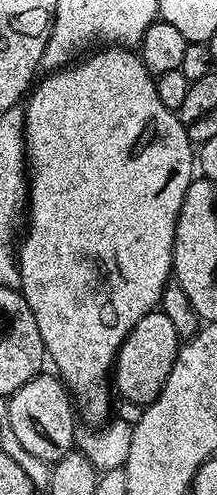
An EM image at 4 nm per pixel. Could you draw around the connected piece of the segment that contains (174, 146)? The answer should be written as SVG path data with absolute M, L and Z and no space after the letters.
M102 47L90 56L82 59L87 61L79 60L73 67L63 67L46 75L46 78L43 76L33 86L25 102L30 230L27 231L23 241L21 238L16 260L20 292L28 307L32 307L32 316L36 318L36 327L40 327L40 339L44 339L49 360L52 365L54 361L53 368L57 376L62 378L62 384L70 390L77 416L81 420L83 417L87 421L87 426L98 427L111 416L109 413L112 385L108 378L111 376L114 359L118 356L128 331L132 331L132 327L136 327L136 323L140 323L144 315L153 313L159 308L164 287L171 284L174 268L174 232L184 203L184 195L188 191L190 182L196 177L196 149L188 139L177 112L160 103L154 86L155 78L144 67L141 56L133 48Z

